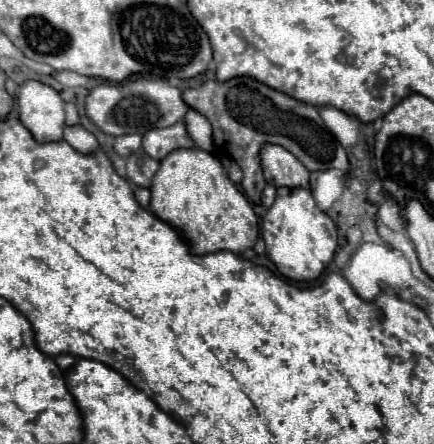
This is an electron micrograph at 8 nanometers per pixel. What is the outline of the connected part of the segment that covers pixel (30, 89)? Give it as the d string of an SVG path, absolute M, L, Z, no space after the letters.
M26 82L18 88L18 116L38 144L62 140L64 102L56 90L40 82Z

